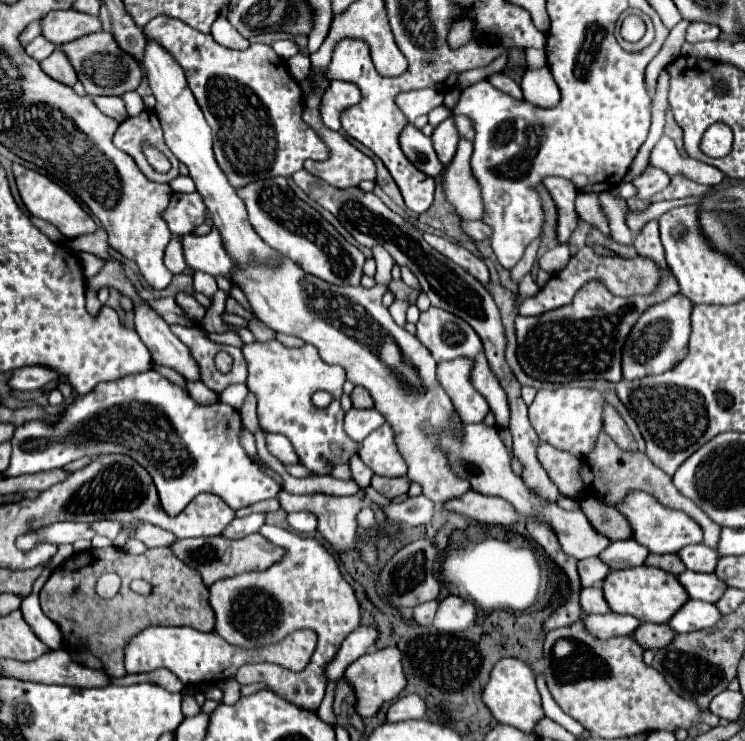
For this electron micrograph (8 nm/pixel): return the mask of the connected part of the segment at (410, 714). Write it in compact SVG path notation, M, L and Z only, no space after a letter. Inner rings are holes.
M411 694L405 698L399 698L397 702L391 704L387 712L387 722L401 722L401 720L411 720L411 718L425 718L427 714L427 704L421 696Z

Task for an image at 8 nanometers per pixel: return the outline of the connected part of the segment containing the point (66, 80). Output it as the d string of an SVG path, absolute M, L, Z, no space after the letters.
M55 48L55 52L49 58L41 60L41 68L63 84L73 86L77 82L77 74L73 72L73 66L69 64L69 58L65 56L65 52L61 48Z

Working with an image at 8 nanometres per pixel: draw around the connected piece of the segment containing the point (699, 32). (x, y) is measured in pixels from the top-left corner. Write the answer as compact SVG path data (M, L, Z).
M693 22L687 30L687 40L689 42L701 42L701 40L717 40L721 30L717 26L709 26L705 22Z

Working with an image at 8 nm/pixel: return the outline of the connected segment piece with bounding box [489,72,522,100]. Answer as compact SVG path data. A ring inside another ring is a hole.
M503 72L492 75L489 78L489 82L495 86L495 88L499 88L502 92L509 94L515 99L522 99L522 90L519 84L517 84L513 79L509 78Z

